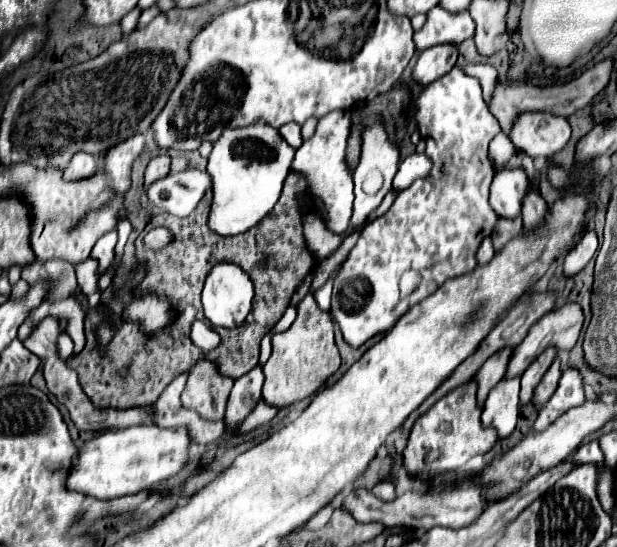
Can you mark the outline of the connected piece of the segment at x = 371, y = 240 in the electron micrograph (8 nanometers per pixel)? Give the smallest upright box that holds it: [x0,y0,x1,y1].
[330,66,500,348]

